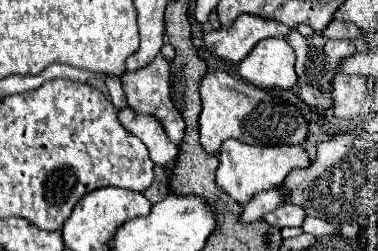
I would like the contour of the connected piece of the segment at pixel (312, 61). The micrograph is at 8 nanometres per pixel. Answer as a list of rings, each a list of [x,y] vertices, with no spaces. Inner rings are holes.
[[[295,29],[289,31],[287,43],[293,47],[297,61],[295,61],[295,71],[299,79],[299,99],[309,107],[309,109],[319,109],[327,113],[331,109],[331,81],[337,75],[337,67],[345,57],[351,57],[355,53],[355,45],[351,41],[333,41],[325,39],[321,35],[317,37],[301,37]]]

